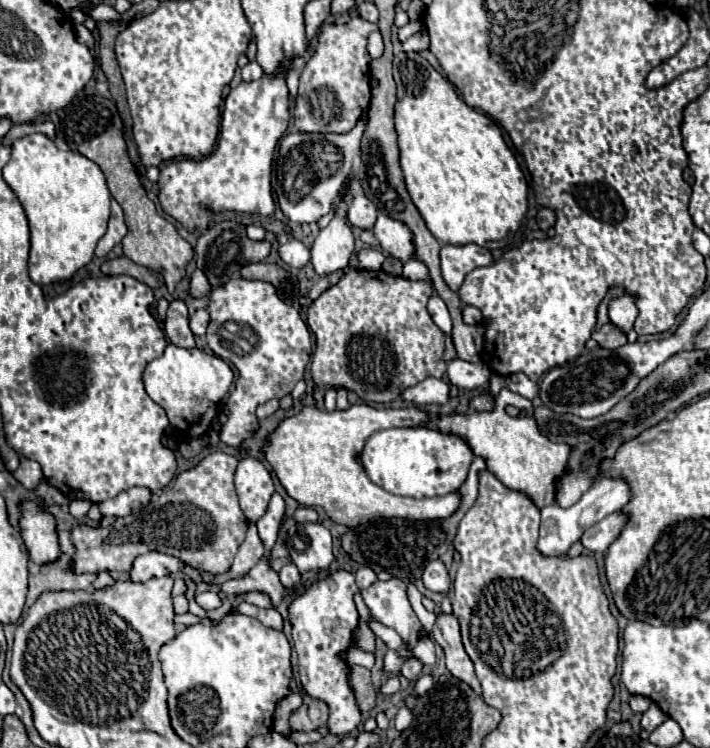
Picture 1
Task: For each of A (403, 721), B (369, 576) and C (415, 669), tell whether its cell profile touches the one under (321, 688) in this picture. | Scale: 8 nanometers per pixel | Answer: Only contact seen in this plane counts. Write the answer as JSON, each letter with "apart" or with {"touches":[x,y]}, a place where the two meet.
{"A":"apart","B":{"touches":[355,581]},"C":"apart"}

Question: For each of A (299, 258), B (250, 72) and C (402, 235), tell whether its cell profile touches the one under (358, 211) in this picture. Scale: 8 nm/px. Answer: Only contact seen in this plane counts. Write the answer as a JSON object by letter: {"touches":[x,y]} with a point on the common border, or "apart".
{"A":"apart","B":"apart","C":{"touches":[375,221]}}

